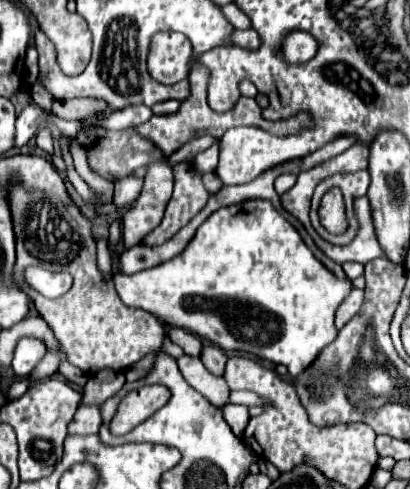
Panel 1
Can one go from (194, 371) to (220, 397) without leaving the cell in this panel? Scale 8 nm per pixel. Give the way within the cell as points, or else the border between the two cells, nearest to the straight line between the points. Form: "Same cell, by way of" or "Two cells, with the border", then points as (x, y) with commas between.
Same cell, by way of (210, 383)

